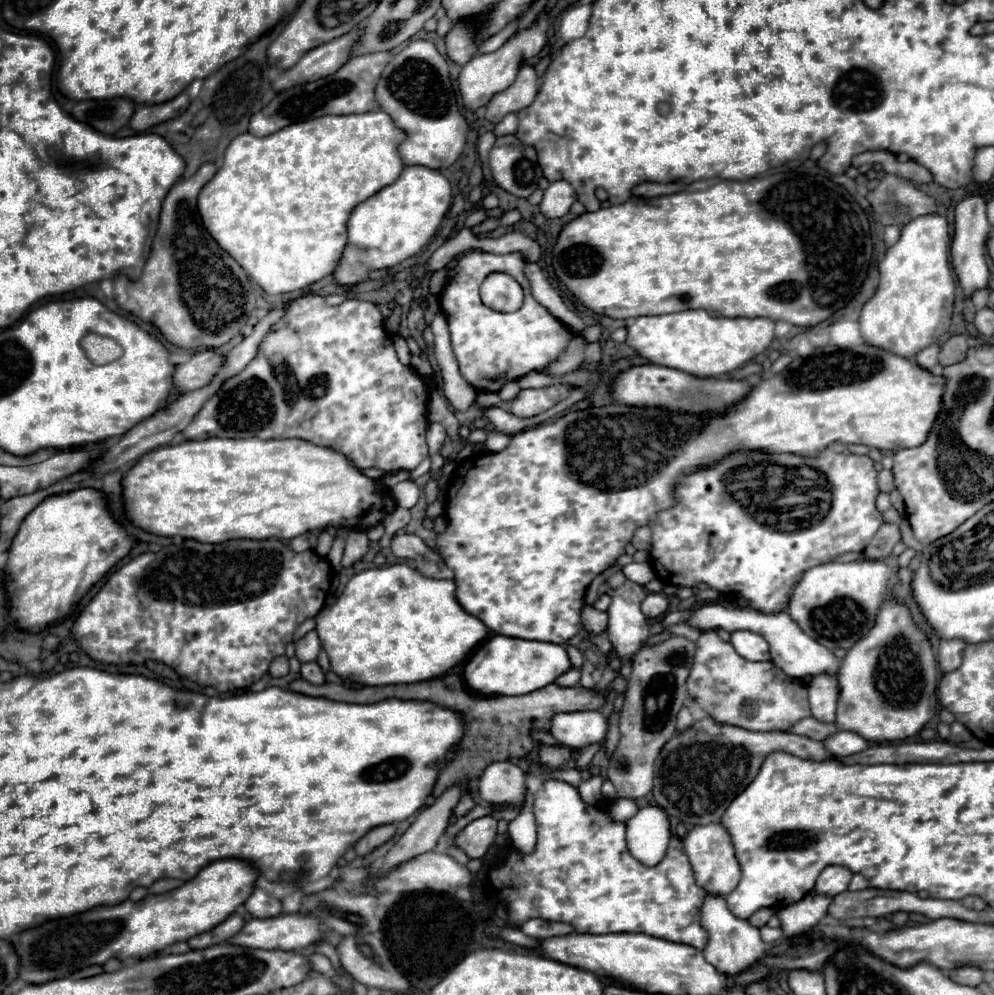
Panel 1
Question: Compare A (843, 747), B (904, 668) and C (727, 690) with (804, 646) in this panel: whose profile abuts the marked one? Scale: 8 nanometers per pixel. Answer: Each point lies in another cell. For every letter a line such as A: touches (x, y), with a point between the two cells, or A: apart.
A: apart
B: touches (839, 667)
C: touches (783, 671)

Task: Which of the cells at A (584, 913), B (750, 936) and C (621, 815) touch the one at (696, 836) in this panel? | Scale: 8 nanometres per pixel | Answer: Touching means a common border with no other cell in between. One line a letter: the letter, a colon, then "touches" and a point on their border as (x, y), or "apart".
A: touches (691, 869)
B: touches (715, 895)
C: apart

